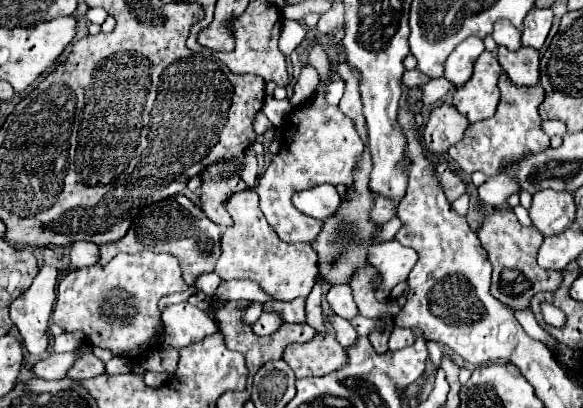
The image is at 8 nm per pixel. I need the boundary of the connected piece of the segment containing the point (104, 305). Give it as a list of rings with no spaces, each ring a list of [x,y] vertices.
[[[142,252],[142,254],[118,254],[108,264],[96,264],[90,268],[78,268],[70,270],[60,282],[58,282],[58,298],[52,314],[52,322],[60,324],[66,332],[82,330],[86,334],[86,342],[92,346],[102,346],[114,352],[114,356],[126,356],[126,350],[140,350],[134,354],[142,354],[142,350],[152,348],[156,326],[158,326],[158,300],[172,292],[184,292],[188,290],[182,270],[178,266],[178,258],[172,254],[154,254],[154,252]]]

